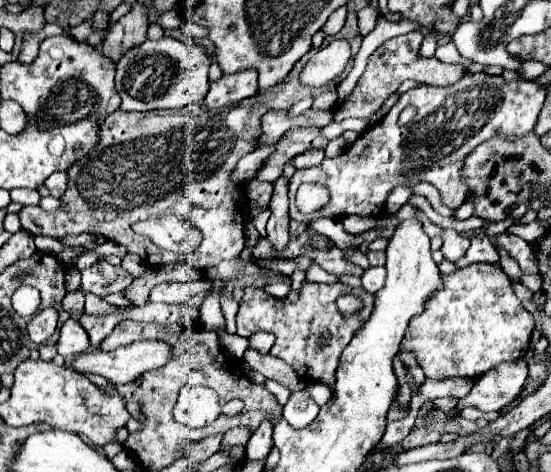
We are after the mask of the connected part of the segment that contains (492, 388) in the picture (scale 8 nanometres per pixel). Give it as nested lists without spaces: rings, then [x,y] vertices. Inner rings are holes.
[[[523,359],[503,361],[491,371],[475,379],[471,393],[459,399],[459,409],[473,405],[482,412],[500,411],[523,389],[527,379],[527,363]]]

